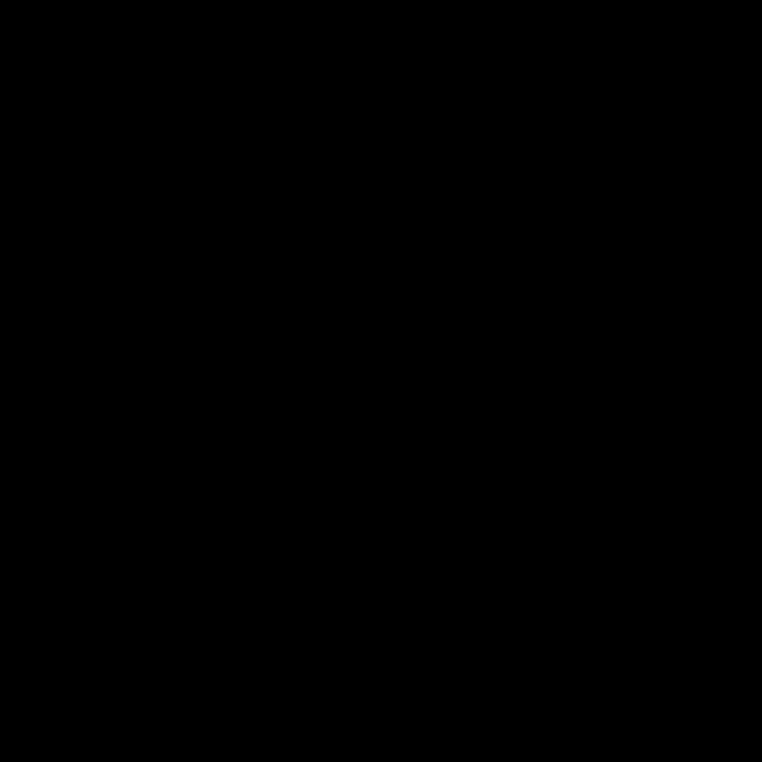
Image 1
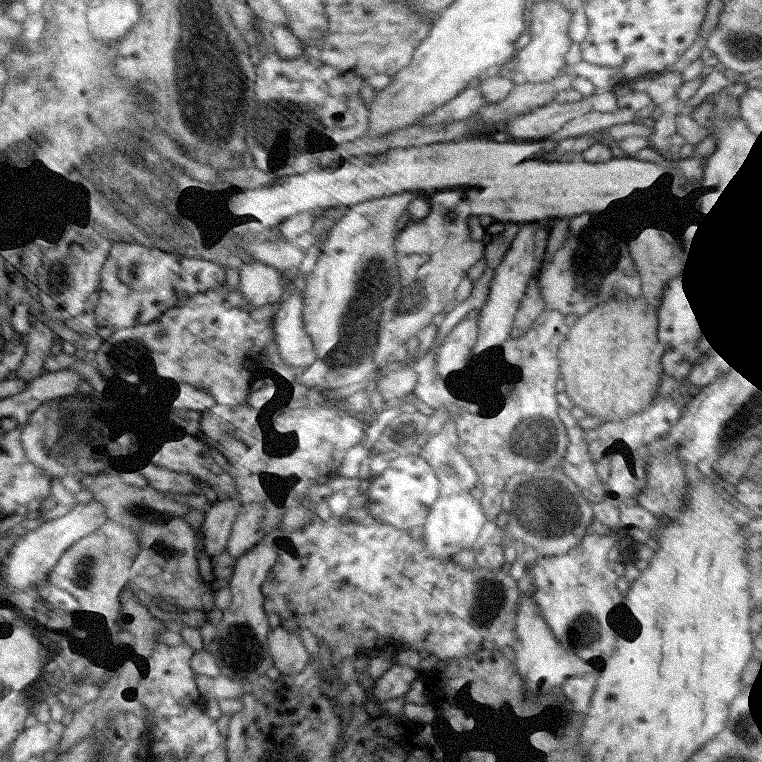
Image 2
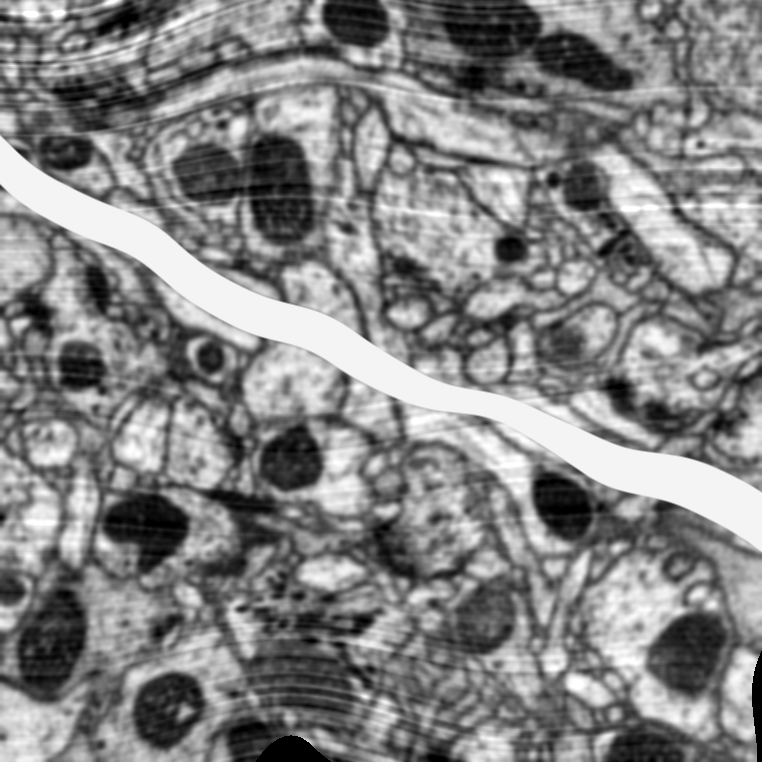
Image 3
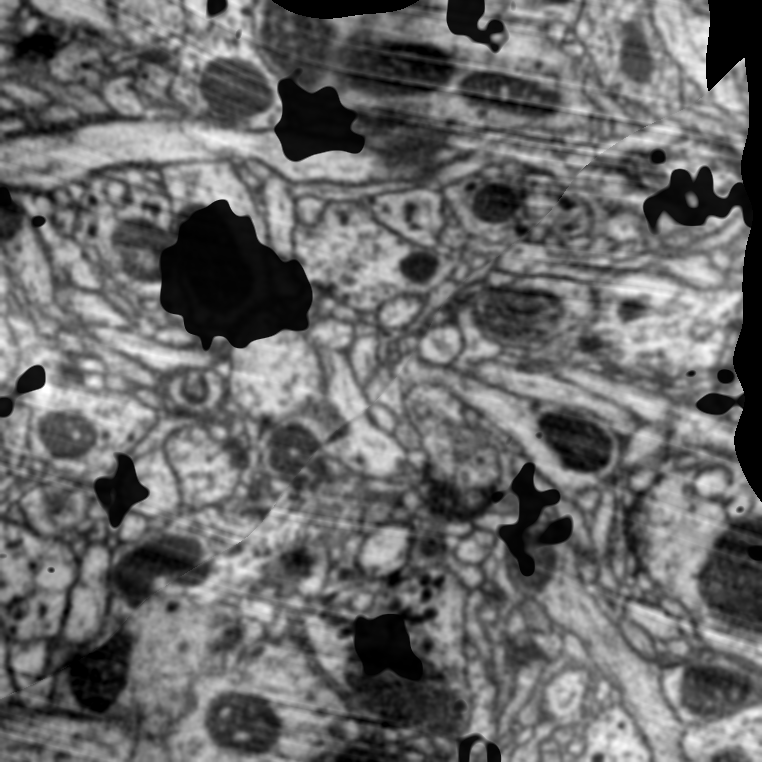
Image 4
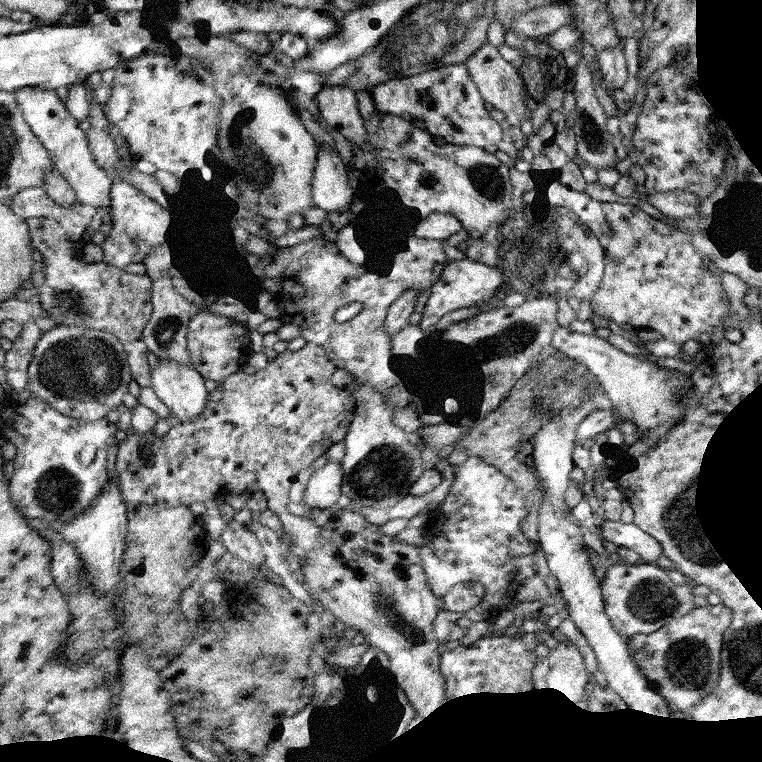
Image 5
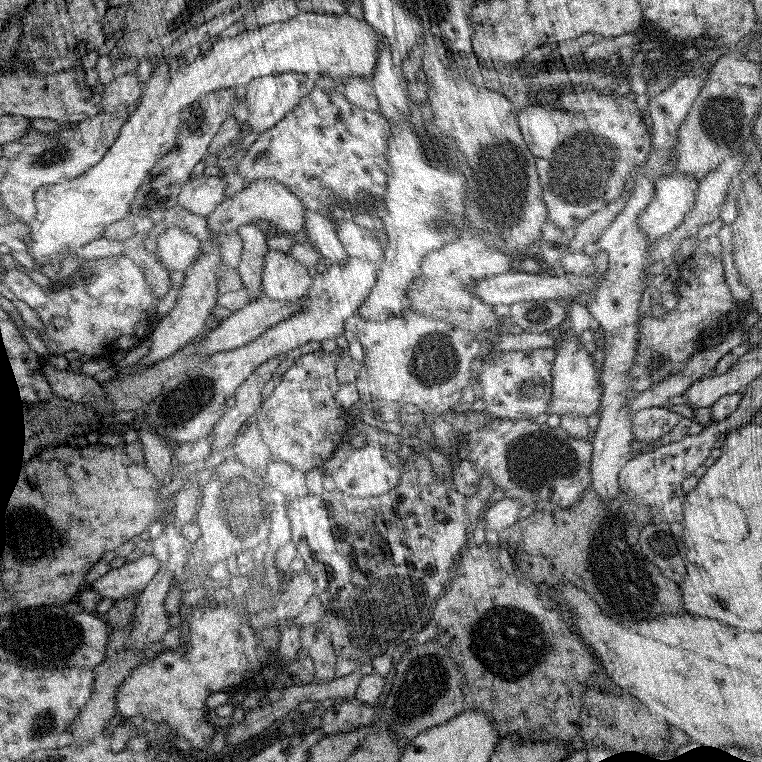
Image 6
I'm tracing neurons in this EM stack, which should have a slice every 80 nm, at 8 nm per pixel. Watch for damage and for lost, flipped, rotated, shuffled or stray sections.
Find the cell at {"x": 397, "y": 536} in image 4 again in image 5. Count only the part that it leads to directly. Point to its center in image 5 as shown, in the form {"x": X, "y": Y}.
{"x": 325, "y": 487}

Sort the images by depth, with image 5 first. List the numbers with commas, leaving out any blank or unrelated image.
5, 2, 4, 3, 6

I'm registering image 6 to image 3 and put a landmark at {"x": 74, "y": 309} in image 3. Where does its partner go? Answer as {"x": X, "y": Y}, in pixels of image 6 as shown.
{"x": 689, "y": 312}

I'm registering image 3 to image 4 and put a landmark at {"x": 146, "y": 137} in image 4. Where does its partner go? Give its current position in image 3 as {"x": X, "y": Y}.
{"x": 243, "y": 72}

